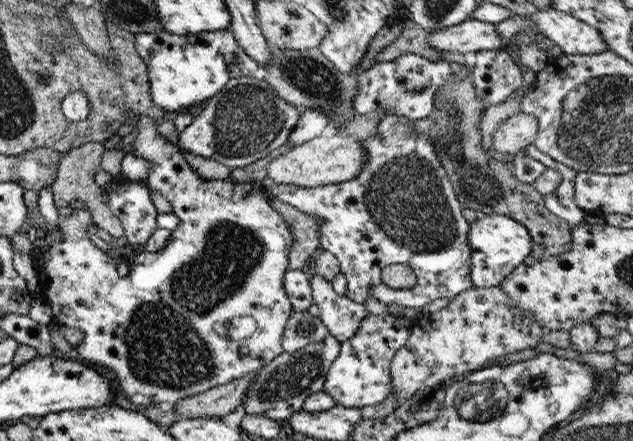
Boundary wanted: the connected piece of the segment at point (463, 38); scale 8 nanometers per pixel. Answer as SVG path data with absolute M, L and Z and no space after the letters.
M471 18L452 27L431 31L428 38L430 46L436 50L461 54L499 49L503 43L494 24Z

